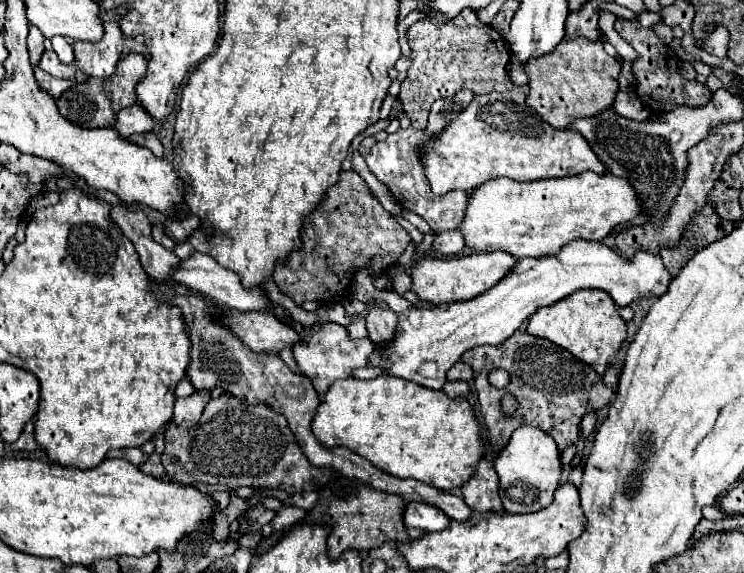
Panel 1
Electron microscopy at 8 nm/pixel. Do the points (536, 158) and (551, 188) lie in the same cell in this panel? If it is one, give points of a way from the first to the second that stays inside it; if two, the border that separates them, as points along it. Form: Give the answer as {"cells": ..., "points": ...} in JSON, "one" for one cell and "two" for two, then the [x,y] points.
{"cells":"two","points":[[470,193],[481,187],[484,183],[497,178],[510,178],[514,181],[530,182],[540,179],[571,177],[589,170],[599,174],[607,172]]}

